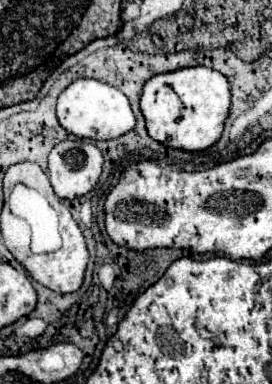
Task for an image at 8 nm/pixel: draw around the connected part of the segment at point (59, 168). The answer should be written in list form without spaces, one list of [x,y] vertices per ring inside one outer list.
[[[88,140],[58,142],[50,150],[50,156],[48,156],[48,176],[50,176],[54,192],[64,200],[74,200],[78,196],[88,194],[96,186],[96,182],[100,178],[102,162],[104,162],[104,158],[102,158],[100,150]]]

